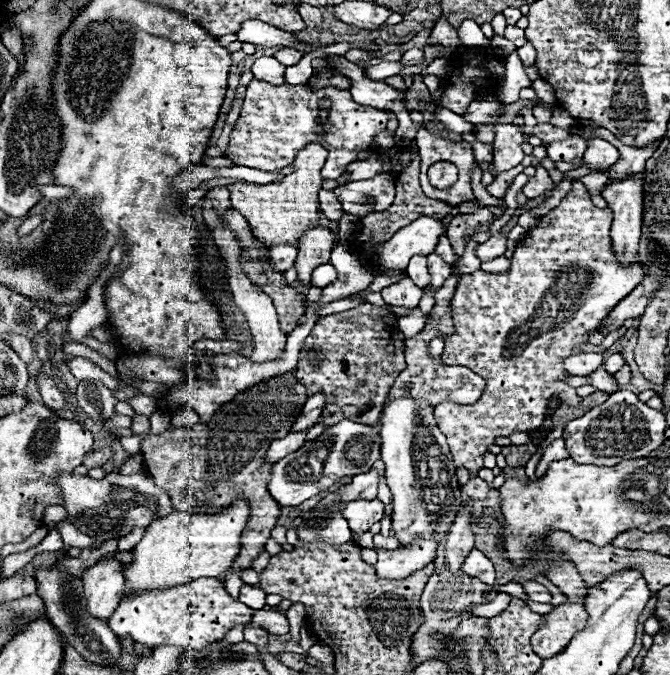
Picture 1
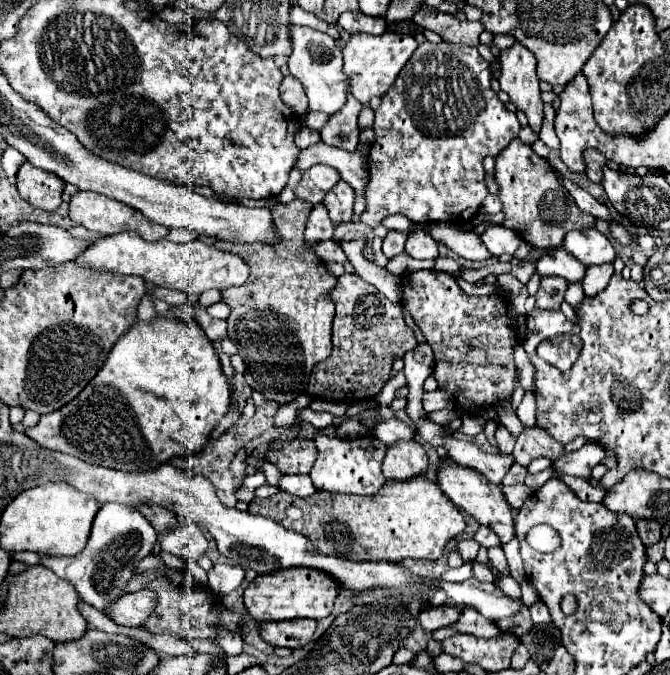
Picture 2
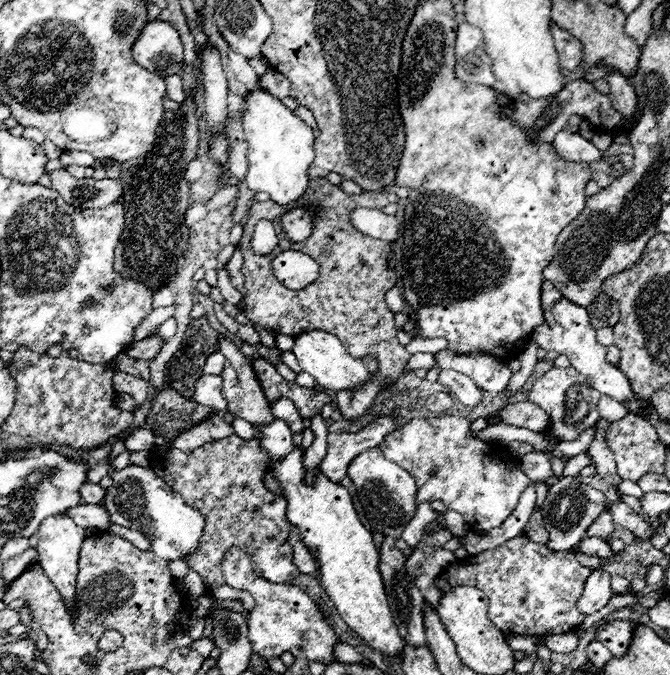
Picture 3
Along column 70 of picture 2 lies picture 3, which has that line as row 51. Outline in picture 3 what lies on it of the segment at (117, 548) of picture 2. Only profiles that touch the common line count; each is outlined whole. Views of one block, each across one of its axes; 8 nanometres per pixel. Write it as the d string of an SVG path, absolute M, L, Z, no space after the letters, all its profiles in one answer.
M556 24L550 26L552 38L554 38L554 46L558 52L558 64L562 70L576 70L582 62L582 54L584 54L584 46L580 40L576 40L572 34L568 34L566 30L558 28Z

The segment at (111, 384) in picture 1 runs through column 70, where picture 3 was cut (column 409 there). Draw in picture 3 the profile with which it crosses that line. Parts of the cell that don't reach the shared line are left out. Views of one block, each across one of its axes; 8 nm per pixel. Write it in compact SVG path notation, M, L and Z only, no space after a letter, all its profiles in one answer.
M414 354L414 356L410 356L410 360L408 360L408 364L406 364L406 372L408 372L408 370L416 372L416 370L420 370L420 368L428 370L428 368L432 368L432 364L434 364L434 356L432 356L432 354Z

